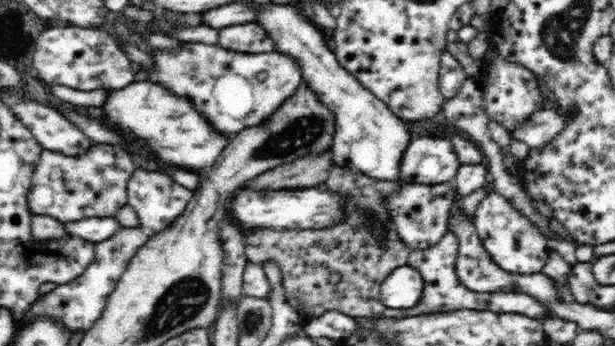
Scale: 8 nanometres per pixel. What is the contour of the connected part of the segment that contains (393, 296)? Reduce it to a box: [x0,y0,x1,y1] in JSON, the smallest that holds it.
[380,265,424,309]

